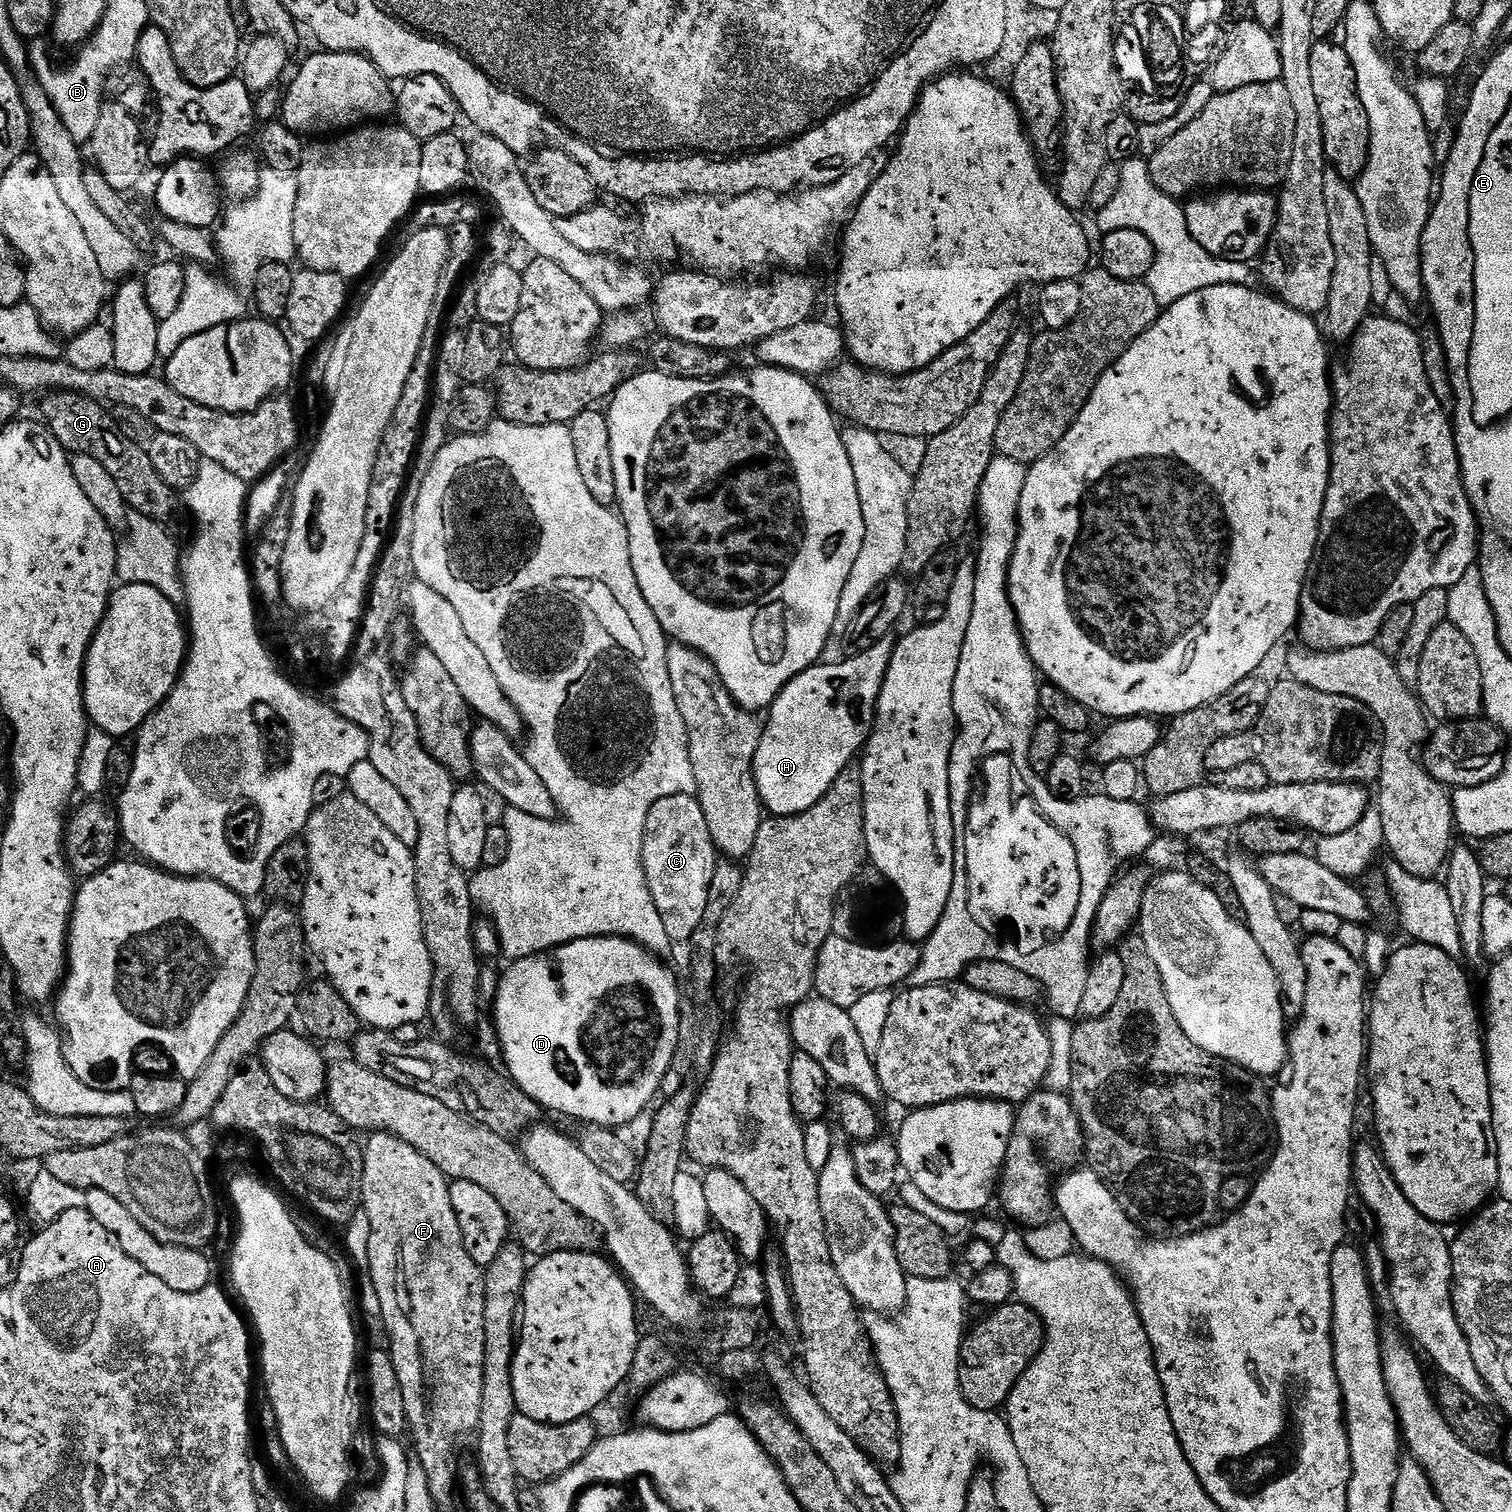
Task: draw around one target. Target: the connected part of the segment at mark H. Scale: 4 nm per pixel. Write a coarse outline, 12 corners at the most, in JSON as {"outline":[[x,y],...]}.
{"outline":[[897,637],[776,695],[752,763],[772,816],[810,810],[872,734]]}

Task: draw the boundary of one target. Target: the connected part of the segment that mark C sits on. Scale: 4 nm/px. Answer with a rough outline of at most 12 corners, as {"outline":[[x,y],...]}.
{"outline":[[695,796],[662,798],[642,866],[666,934],[691,941],[718,853]]}

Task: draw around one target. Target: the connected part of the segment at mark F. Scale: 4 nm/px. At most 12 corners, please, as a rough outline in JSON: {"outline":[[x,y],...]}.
{"outline":[[363,1145],[369,1274],[415,1455],[452,1500],[479,1429],[485,1269],[447,1176]]}

